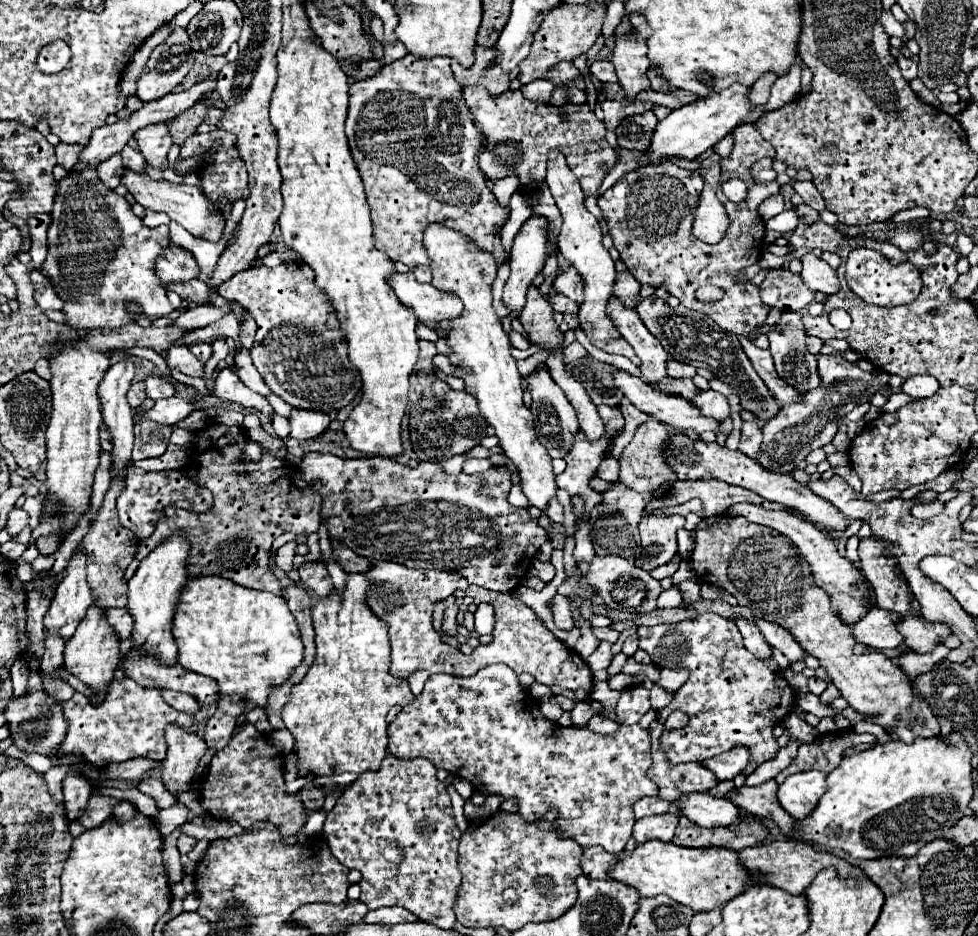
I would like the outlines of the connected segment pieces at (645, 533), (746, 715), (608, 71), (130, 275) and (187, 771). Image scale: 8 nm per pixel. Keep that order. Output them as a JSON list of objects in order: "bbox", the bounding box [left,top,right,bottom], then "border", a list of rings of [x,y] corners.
[{"bbox":[635,517,685,571],"border":[[[643,517],[639,523],[641,535],[641,555],[637,555],[635,565],[653,571],[665,565],[673,555],[677,555],[677,531],[685,525],[685,517]]]},{"bbox":[639,613,797,775],"border":[[[703,613],[695,619],[679,623],[663,623],[653,627],[639,627],[639,649],[643,649],[655,667],[689,669],[689,681],[673,695],[671,703],[659,711],[657,721],[665,723],[673,711],[683,711],[689,723],[683,729],[663,731],[661,747],[669,757],[669,763],[689,763],[709,759],[733,747],[747,747],[751,761],[743,775],[751,775],[761,763],[773,759],[779,753],[773,729],[795,707],[797,693],[789,687],[781,675],[779,665],[769,659],[761,661],[750,654],[737,625],[731,619],[723,619],[715,613]]]},{"bbox":[589,61,617,83],"border":[[[595,61],[595,63],[591,63],[589,73],[595,79],[599,79],[601,83],[615,83],[617,81],[617,75],[615,75],[615,69],[613,69],[611,61]]]},{"bbox":[43,171,175,329],"border":[[[85,171],[79,175],[69,173],[63,181],[59,181],[51,215],[53,223],[47,231],[49,253],[43,263],[43,275],[65,287],[77,299],[77,303],[67,303],[63,307],[63,313],[67,315],[67,325],[75,329],[117,329],[129,321],[135,321],[135,317],[127,311],[127,303],[131,301],[139,303],[149,319],[165,317],[175,311],[175,307],[167,299],[167,291],[163,289],[163,285],[159,285],[159,277],[155,277],[155,259],[169,243],[167,225],[155,229],[145,227],[121,195],[97,181],[95,171]]]},{"bbox":[161,725,207,795],"border":[[[169,725],[165,739],[169,749],[161,767],[161,777],[167,791],[179,795],[183,791],[189,791],[197,763],[205,755],[207,745],[201,735],[189,733],[179,725]]]}]

